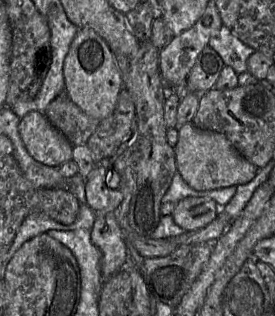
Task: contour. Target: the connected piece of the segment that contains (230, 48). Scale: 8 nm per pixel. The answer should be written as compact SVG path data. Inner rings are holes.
M221 27L219 35L211 37L208 46L238 75L247 71L247 60L255 50L237 38L228 27Z

